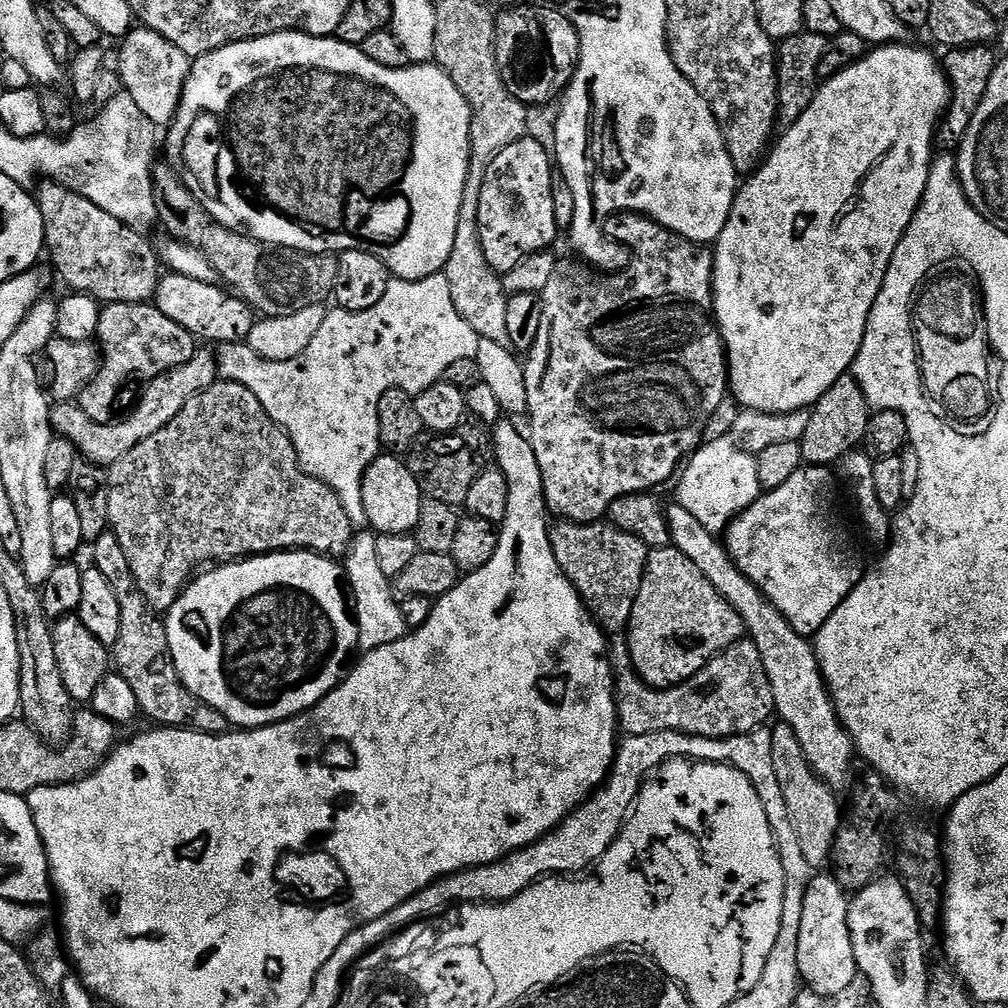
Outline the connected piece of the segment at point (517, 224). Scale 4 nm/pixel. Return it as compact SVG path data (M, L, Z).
M525 138L506 146L506 150L490 162L482 182L478 202L482 250L486 250L486 262L501 274L514 270L522 258L551 249L558 235L552 197L554 164L543 142L532 139Z

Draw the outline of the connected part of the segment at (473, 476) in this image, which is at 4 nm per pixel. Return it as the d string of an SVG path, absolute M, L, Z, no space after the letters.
M465 422L452 432L425 434L417 438L414 446L406 453L410 474L418 482L420 491L429 500L462 506L470 486L494 460L494 445L489 425L479 422Z

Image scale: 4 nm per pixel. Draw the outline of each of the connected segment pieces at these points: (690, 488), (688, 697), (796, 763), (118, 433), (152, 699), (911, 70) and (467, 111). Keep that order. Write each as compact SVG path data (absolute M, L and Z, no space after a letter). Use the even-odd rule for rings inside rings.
M730 438L703 443L681 469L676 502L711 532L723 533L734 517L762 494L755 457L742 451Z
M560 520L553 523L548 537L562 574L566 574L566 578L574 586L577 594L583 598L588 611L596 617L608 638L612 670L616 678L618 728L624 736L641 736L654 734L658 730L674 730L691 736L726 738L763 728L769 723L768 719L773 719L776 711L774 690L770 686L766 666L762 664L762 654L758 654L758 646L750 638L745 638L734 646L730 646L719 656L710 660L701 672L672 688L652 688L645 684L644 679L634 670L628 653L628 623L630 614L634 610L634 602L638 598L638 590L642 586L650 551L644 545L642 538L634 538L634 534L626 534L626 530L618 530L613 524L607 522L576 524L573 520Z
M780 722L777 723L777 725L777 728L773 727L771 729L772 749L774 750L774 771L778 773L778 782L782 786L782 798L786 798L786 810L790 810L790 822L794 822L794 831L798 833L798 843L802 849L802 855L806 857L806 862L810 862L812 869L820 870L824 868L823 864L827 865L829 861L831 861L832 850L836 847L836 836L842 827L842 816L840 820L840 804L836 801L837 793L824 779L822 779L820 775L816 773L815 770L812 769L810 762L806 758L806 754L802 750L802 742L798 742L798 734L794 734L794 730L790 730L790 726L788 724Z
M204 346L197 350L194 358L190 358L190 362L182 362L182 366L170 368L158 378L147 381L145 388L148 389L141 394L136 409L125 420L116 418L110 424L93 422L86 418L79 403L69 402L56 404L51 409L52 426L55 435L64 436L71 442L83 459L92 464L111 466L118 462L118 458L126 458L126 454L130 454L130 450L134 450L138 442L146 442L146 438L158 434L162 426L174 422L174 418L178 418L178 410L182 410L182 406L190 402L190 398L202 394L202 390L210 390L210 386L217 384L220 379L216 353L211 347Z
M109 530L91 541L90 548L91 563L98 570L102 570L102 575L106 582L110 582L114 595L118 598L122 627L114 649L114 668L119 676L126 678L130 690L134 690L137 709L143 715L145 712L156 726L185 728L211 736L224 735L230 728L226 714L202 702L182 682L170 654L167 623L138 590L138 582L134 578L134 570L130 570L130 561L122 550L122 542L118 542L115 534Z
M912 42L873 47L868 55L854 62L854 66L821 83L814 102L806 106L806 114L802 114L794 126L786 129L784 137L775 141L760 167L745 179L748 180L745 184L743 181L739 185L730 218L726 218L726 226L714 245L716 261L712 271L712 295L716 322L720 325L720 336L728 353L730 392L741 409L762 410L766 413L802 412L817 404L822 394L826 394L826 390L838 382L838 378L849 375L866 334L870 310L878 298L878 290L882 290L890 258L894 258L894 250L898 250L898 242L902 242L922 202L922 194L926 194L936 143L936 125L948 109L950 96L948 76L944 73L941 61L937 57L935 60L926 49L915 48Z
M297 31L275 32L269 36L257 36L255 40L239 40L233 44L222 46L205 56L197 56L191 61L180 105L171 124L167 125L166 132L168 132L169 156L167 156L167 159L173 165L182 169L183 175L187 180L188 189L198 198L198 202L202 202L202 206L208 211L209 217L215 223L226 226L230 230L246 232L256 240L270 242L278 246L286 246L294 250L302 250L303 252L331 252L339 254L346 250L366 250L370 254L382 258L382 262L388 268L389 273L398 280L421 280L427 276L443 273L446 262L450 258L450 250L454 250L454 234L458 234L458 214L462 210L462 194L466 190L466 178L468 177L470 154L472 153L472 107L468 104L468 99L462 94L462 90L458 90L456 83L435 62L426 64L409 63L406 68L378 66L378 62L370 62L370 58L366 58L363 47L354 44L343 44L339 38L307 36L305 32Z

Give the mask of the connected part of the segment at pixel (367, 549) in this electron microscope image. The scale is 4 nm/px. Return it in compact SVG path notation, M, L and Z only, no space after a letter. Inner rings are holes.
M360 530L353 535L352 547L348 550L343 566L348 574L350 604L358 626L359 651L366 653L378 650L378 646L390 646L390 642L398 642L407 636L410 629L400 609L401 601L392 596L390 577L382 574L376 554L376 536L371 531Z

